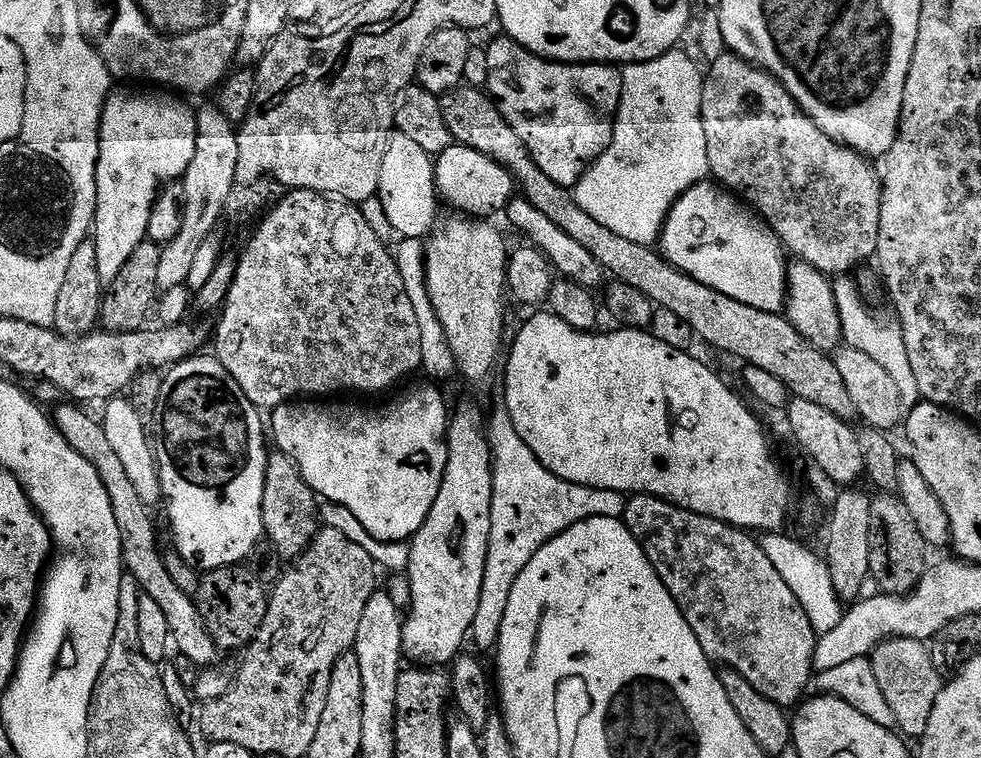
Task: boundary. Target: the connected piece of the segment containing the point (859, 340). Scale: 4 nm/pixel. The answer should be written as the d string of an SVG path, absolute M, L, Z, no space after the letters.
M852 278L837 279L832 286L842 322L840 335L843 343L854 350L862 350L862 354L868 355L869 358L874 358L874 362L878 362L878 366L882 366L882 370L886 370L886 374L890 374L894 386L898 386L900 401L904 404L905 409L911 410L915 404L921 403L921 399L918 381L914 379L914 370L910 366L910 358L906 354L904 335L898 331L897 325L891 319L889 319L890 321L883 320L864 301L863 294L865 295L865 293L862 291L861 285L855 279L852 279L853 281L848 279Z

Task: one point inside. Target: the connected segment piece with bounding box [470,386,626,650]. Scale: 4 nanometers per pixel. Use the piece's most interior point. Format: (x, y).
(530, 505)

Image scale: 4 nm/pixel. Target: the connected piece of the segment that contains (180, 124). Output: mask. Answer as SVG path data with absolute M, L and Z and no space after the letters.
M148 90L152 92L120 92L113 93L108 100L105 101L104 111L101 112L100 120L100 134L99 134L99 158L96 160L96 174L95 174L95 194L96 194L96 210L95 218L93 220L93 238L92 243L95 246L95 264L99 274L101 285L107 286L112 284L116 279L122 266L125 265L137 247L145 243L147 239L148 226L152 208L156 202L157 196L164 185L173 183L181 179L186 169L189 168L190 158L193 157L194 152L194 138L192 137L192 114L188 112L187 106L180 100L177 95L162 90Z

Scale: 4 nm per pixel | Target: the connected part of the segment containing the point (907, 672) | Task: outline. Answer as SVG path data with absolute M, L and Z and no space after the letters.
M893 638L883 640L870 657L874 678L878 678L878 686L894 714L895 727L908 738L926 734L930 710L934 710L934 702L938 702L942 687L942 673L936 669L936 660L928 647L922 640Z

